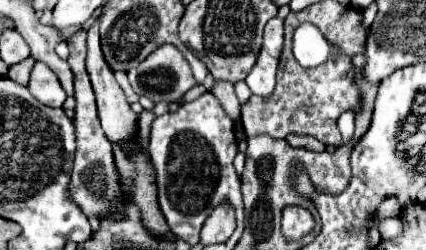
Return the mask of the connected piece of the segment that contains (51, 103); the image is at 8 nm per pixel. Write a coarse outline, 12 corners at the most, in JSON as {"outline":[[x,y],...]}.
{"outline":[[34,63],[28,91],[48,107],[66,93],[48,65]]}

